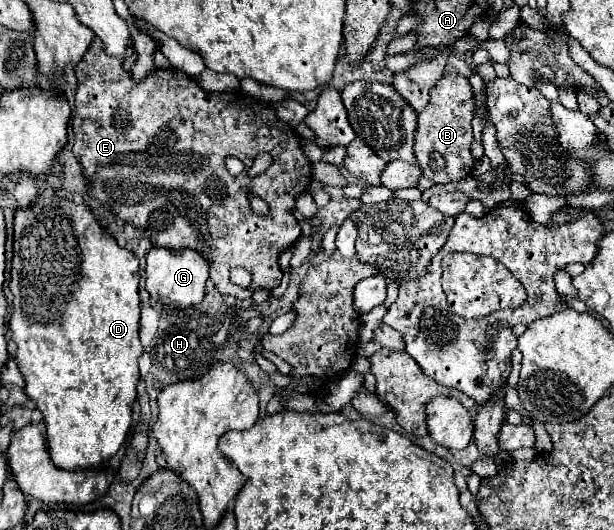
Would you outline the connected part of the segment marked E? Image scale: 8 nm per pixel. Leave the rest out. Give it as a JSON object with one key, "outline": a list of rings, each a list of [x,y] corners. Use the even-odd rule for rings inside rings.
{"outline":[[[96,36],[75,71],[77,93],[75,117],[71,123],[75,133],[73,153],[83,165],[91,195],[101,203],[111,203],[113,215],[141,231],[155,247],[199,251],[211,265],[211,281],[221,295],[249,299],[257,289],[275,289],[283,275],[277,263],[279,253],[293,247],[301,235],[301,227],[291,209],[295,209],[297,197],[307,191],[313,179],[313,167],[301,149],[301,137],[275,115],[275,109],[269,103],[257,101],[241,89],[227,91],[227,97],[225,93],[209,93],[179,69],[155,69],[145,79],[135,81],[123,71],[123,62],[124,58],[107,55],[102,41]],[[263,151],[271,153],[273,163],[265,173],[249,177],[255,157]],[[227,157],[241,159],[245,171],[241,175],[231,175],[225,169]],[[247,189],[251,189],[255,197],[267,201],[269,213],[265,217],[253,213]],[[235,267],[243,267],[251,273],[251,287],[243,289],[229,281],[229,273]]]}

